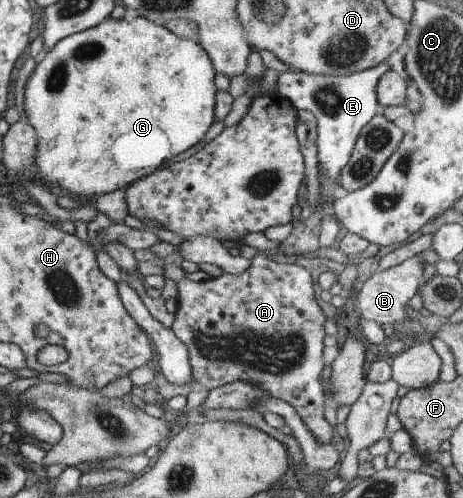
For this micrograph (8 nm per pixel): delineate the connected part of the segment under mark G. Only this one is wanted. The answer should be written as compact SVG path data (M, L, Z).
M136 16L130 20L126 19L112 19L110 17L106 18L104 21L101 21L98 25L94 27L85 29L80 33L75 33L61 39L52 49L48 49L42 52L35 60L34 69L30 71L30 75L28 75L28 79L26 79L25 88L23 91L23 99L22 99L22 109L24 109L24 113L22 113L21 118L32 127L32 131L36 132L36 141L38 141L38 147L36 147L36 155L34 155L34 168L36 171L36 175L34 179L40 182L45 186L45 188L57 192L60 187L62 189L66 189L69 193L68 196L76 197L77 199L83 198L89 201L93 201L99 195L104 195L106 193L111 193L117 189L121 189L124 187L128 187L128 185L132 185L135 181L154 173L156 169L163 163L171 160L173 157L179 155L186 151L186 149L190 149L192 145L196 145L206 135L206 131L212 125L214 119L214 93L216 93L216 89L214 87L214 68L212 67L212 63L208 59L208 56L205 54L205 51L199 46L195 39L186 39L176 37L165 25L164 23L154 23L149 19L144 19L142 16Z

